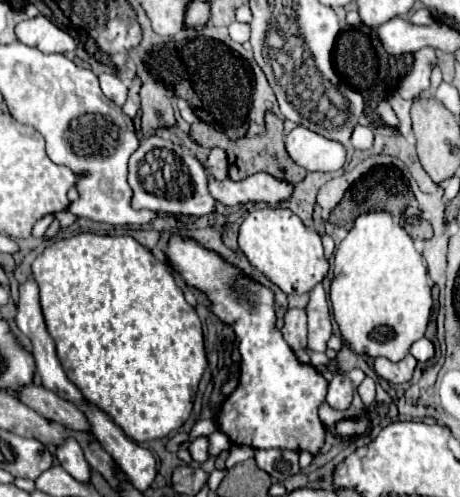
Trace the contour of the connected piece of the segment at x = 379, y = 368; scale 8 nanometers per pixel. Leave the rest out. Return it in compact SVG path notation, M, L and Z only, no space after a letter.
M407 354L401 362L391 362L387 358L377 358L375 360L375 372L377 376L381 376L383 380L387 380L389 384L401 384L401 382L409 382L413 376L413 370L417 366L417 360Z

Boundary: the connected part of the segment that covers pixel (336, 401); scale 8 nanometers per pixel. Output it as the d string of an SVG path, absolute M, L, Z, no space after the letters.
M335 374L333 380L329 382L329 392L327 392L327 404L335 410L345 410L351 406L355 388L353 382L347 374Z

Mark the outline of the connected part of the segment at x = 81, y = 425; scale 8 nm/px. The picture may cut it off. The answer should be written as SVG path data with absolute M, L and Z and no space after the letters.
M25 386L21 394L21 402L39 412L41 416L65 424L69 430L75 432L89 432L91 434L91 424L85 418L85 414L69 400L59 398L47 388L41 386Z

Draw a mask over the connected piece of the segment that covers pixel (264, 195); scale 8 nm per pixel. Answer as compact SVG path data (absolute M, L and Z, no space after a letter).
M255 174L245 180L209 180L209 192L215 200L225 206L237 206L247 202L267 202L279 204L287 200L293 192L293 184L279 182L269 174Z

